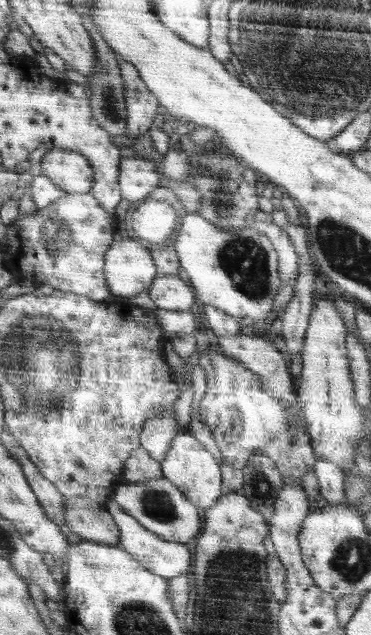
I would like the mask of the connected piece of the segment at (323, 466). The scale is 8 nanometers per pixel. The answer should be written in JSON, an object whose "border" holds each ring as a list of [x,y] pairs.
{"border":[[[321,458],[315,466],[315,472],[318,476],[318,484],[323,497],[330,504],[346,503],[346,471],[343,466]]]}

